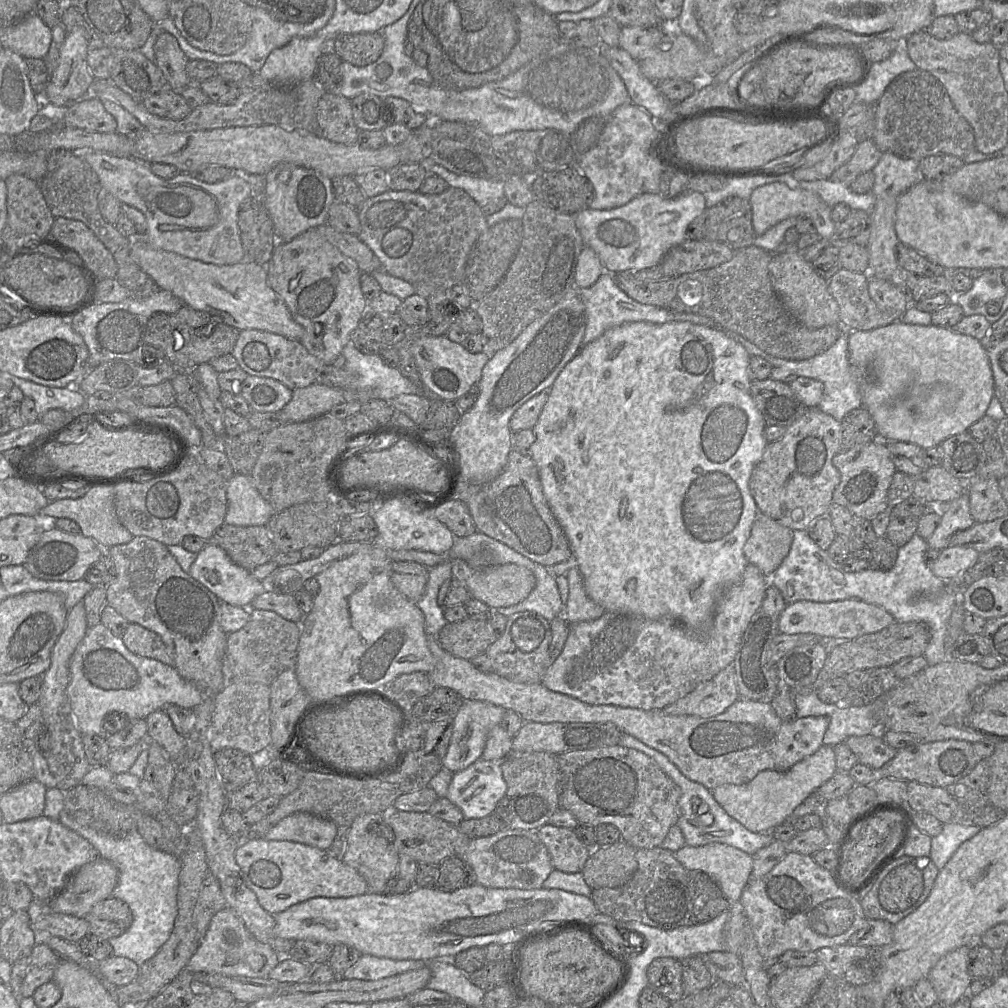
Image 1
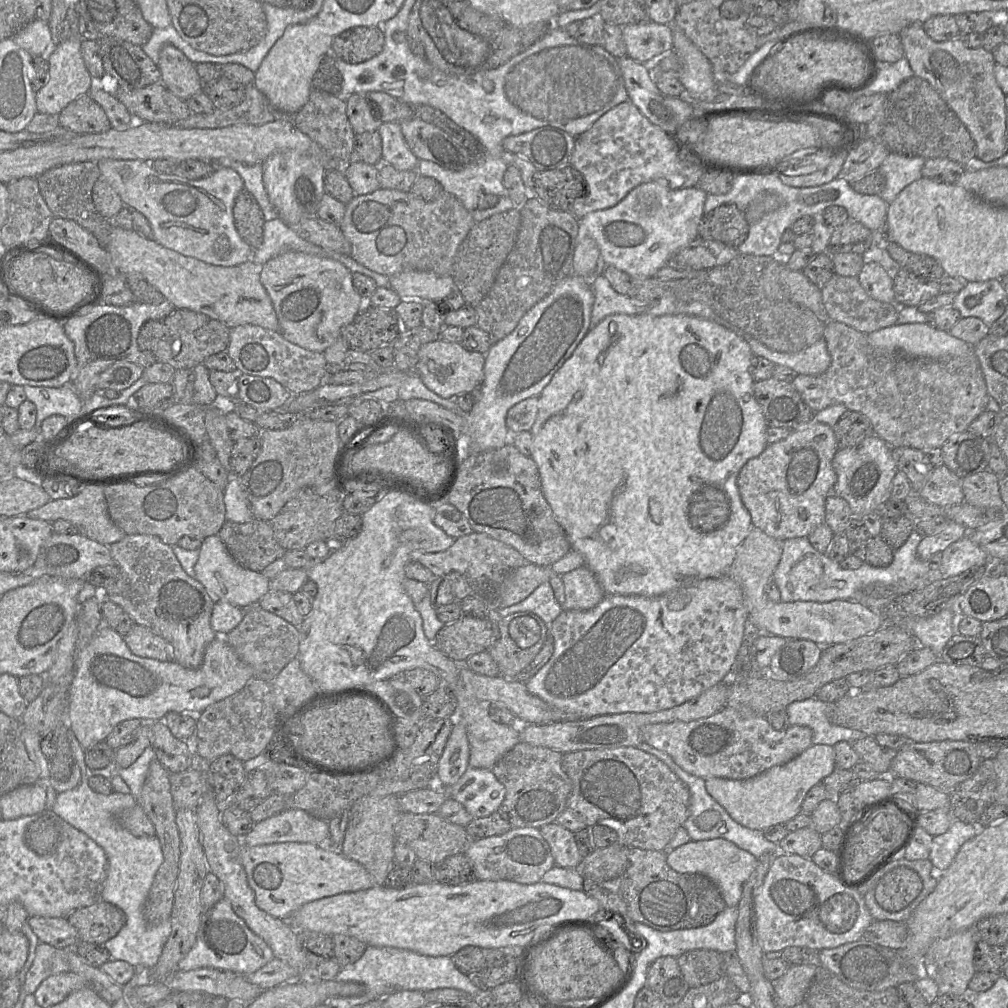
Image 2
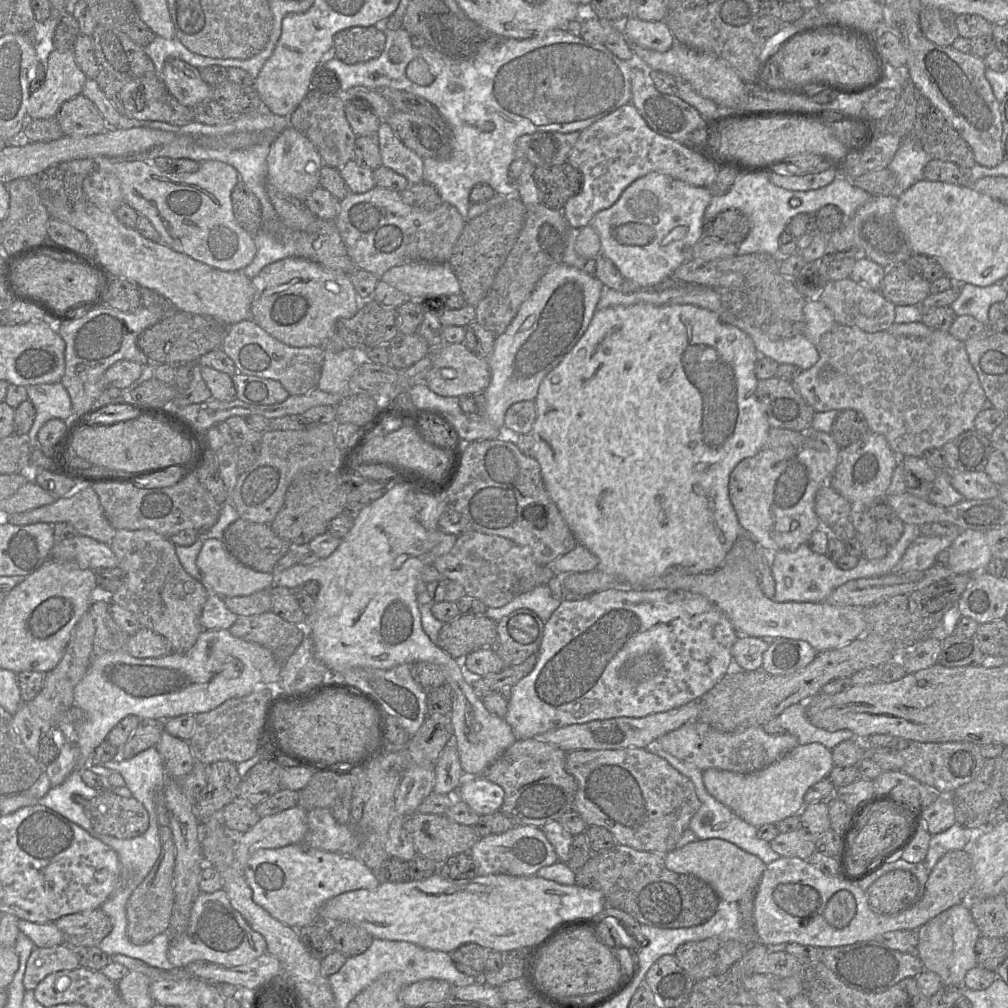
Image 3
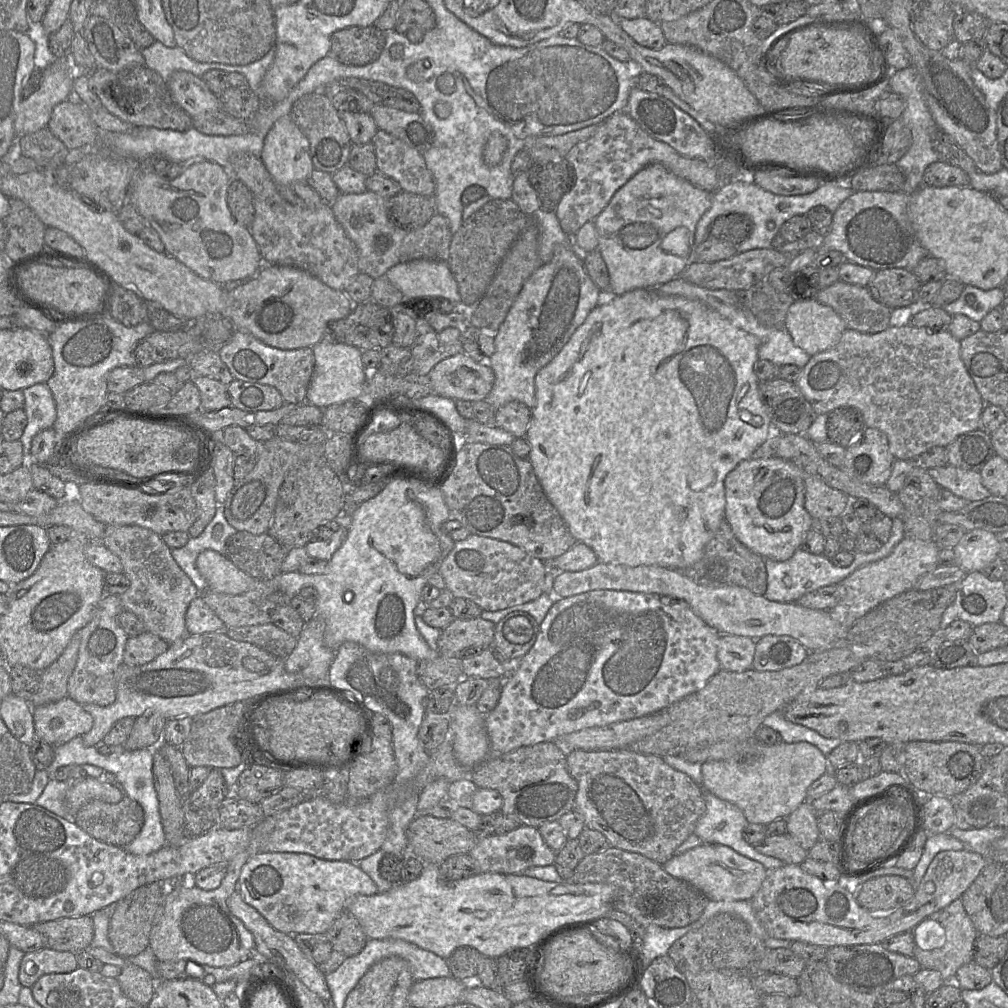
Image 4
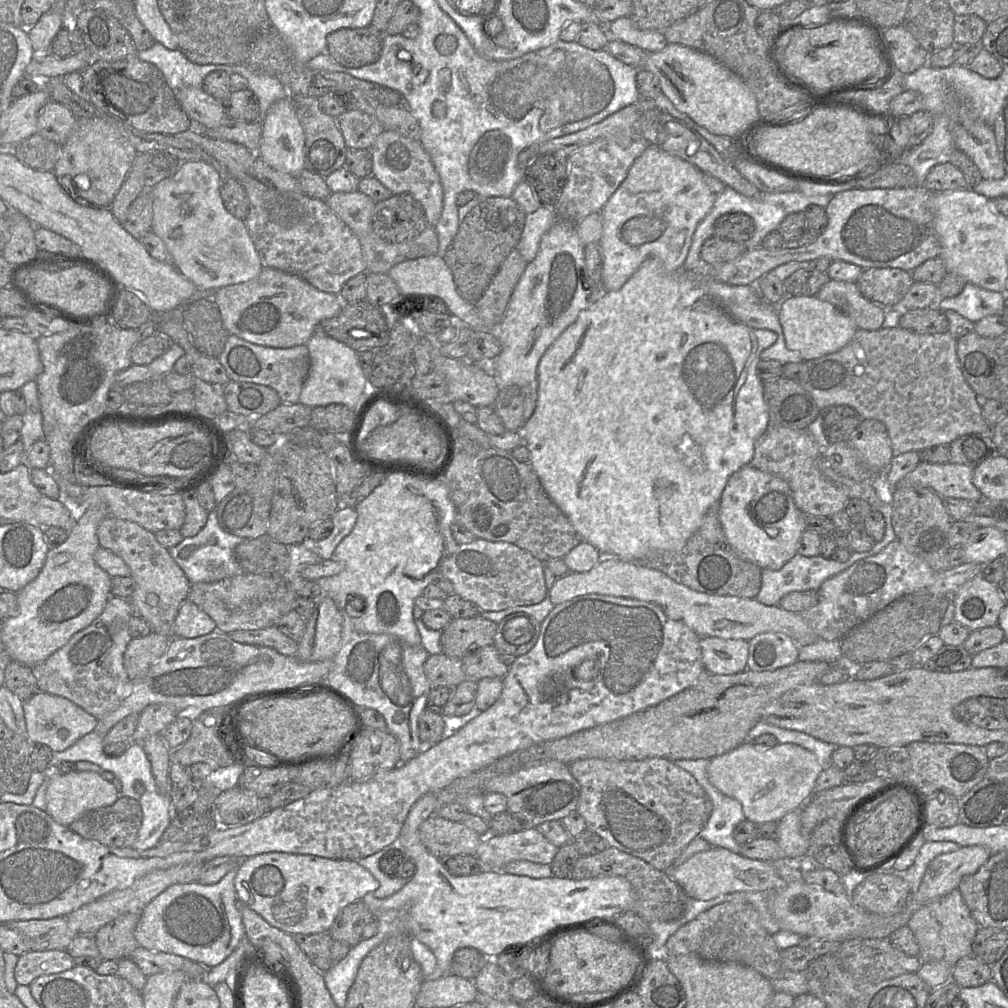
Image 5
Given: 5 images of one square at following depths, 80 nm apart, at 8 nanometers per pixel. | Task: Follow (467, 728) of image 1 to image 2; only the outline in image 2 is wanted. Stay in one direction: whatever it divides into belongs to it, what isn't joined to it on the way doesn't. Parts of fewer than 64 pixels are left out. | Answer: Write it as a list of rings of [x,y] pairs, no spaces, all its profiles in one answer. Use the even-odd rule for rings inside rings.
[[[454,718],[451,733],[438,762],[436,777],[446,787],[453,786],[469,766],[470,747],[464,723]]]

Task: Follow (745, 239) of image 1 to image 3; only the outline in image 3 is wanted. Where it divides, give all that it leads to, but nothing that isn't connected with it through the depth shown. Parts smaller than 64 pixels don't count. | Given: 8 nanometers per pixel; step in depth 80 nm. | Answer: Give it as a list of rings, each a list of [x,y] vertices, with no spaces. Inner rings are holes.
[[[739,209],[718,213],[704,224],[704,235],[739,245],[750,232],[750,221]]]

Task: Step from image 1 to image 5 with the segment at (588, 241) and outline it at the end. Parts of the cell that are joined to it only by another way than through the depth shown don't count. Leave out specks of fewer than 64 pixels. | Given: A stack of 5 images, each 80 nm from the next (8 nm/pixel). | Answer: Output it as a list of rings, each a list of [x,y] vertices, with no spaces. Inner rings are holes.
[[[649,145],[636,158],[627,177],[604,205],[601,213],[603,234],[599,244],[603,253],[602,292],[617,291],[648,258],[660,258],[668,272],[682,270],[698,224],[714,206],[717,195],[703,179],[703,172],[690,162]]]

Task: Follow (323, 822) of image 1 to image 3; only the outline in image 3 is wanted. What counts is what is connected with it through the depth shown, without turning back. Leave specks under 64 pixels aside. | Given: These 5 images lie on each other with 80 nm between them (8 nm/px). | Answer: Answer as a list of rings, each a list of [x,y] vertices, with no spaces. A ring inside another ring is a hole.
[[[299,806],[260,818],[251,829],[238,836],[235,858],[244,869],[256,851],[301,843],[307,830],[307,811]]]

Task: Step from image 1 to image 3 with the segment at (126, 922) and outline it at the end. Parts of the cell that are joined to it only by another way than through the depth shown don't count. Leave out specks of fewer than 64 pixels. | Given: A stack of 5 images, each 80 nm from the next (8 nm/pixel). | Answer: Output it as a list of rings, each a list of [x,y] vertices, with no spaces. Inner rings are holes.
[[[101,909],[66,915],[55,924],[64,935],[64,944],[73,949],[98,946],[112,930],[110,918]]]

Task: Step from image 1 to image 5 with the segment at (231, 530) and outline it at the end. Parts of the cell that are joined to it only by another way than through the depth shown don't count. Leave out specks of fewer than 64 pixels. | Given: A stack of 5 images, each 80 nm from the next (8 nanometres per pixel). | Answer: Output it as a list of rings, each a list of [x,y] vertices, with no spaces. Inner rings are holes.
[[[268,534],[239,544],[234,549],[234,557],[246,573],[264,577],[285,577],[289,565],[288,546]]]

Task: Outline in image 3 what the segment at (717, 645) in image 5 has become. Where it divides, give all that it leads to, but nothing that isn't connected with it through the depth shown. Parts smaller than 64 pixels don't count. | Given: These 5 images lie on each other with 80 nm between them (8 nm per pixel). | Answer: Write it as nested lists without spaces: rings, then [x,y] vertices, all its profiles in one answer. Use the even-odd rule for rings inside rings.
[[[738,635],[731,649],[734,669],[757,671],[761,668],[763,653],[769,643],[761,638]]]

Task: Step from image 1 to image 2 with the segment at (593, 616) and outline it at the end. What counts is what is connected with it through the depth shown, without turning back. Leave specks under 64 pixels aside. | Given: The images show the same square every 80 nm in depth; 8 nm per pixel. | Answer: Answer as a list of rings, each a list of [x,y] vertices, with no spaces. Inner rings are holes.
[[[579,567],[562,576],[565,602],[562,610],[586,611],[596,607],[606,596],[594,573],[587,567]]]

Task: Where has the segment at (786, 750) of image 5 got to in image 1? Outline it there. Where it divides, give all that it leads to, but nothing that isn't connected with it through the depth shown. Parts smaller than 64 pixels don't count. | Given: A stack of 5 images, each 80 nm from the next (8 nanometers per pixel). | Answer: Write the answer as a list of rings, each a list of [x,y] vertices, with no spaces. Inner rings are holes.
[[[822,745],[815,753],[795,763],[788,770],[761,771],[748,783],[724,784],[710,791],[727,814],[747,830],[769,832],[785,823],[793,810],[837,771],[834,747]]]

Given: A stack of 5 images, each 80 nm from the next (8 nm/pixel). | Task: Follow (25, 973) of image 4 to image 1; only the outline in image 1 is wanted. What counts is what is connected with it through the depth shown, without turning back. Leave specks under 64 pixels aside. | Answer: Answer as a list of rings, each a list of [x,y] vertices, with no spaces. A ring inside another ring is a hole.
[[[37,943],[30,958],[31,963],[21,989],[21,998],[32,997],[38,987],[51,981],[61,961],[45,943]]]

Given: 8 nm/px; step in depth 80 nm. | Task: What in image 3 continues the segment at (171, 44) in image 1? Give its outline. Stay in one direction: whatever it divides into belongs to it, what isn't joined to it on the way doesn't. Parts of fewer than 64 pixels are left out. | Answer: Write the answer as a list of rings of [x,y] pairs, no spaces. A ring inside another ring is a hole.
[[[180,59],[165,61],[161,79],[169,93],[188,108],[212,99],[213,88],[202,79],[199,69]]]

